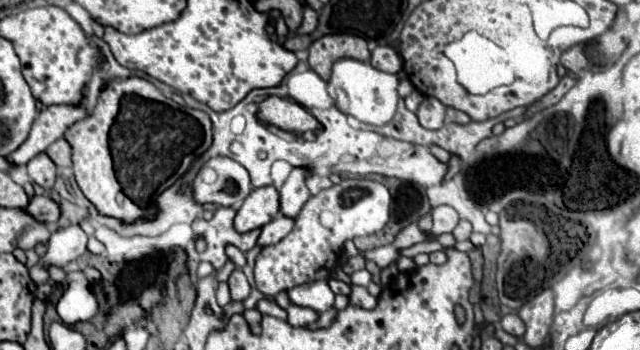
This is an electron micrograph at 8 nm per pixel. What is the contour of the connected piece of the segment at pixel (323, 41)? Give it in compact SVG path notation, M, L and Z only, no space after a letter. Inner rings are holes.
M325 35L313 41L309 47L309 67L323 81L329 81L333 63L343 57L369 61L367 43L361 37L351 37L351 35Z

